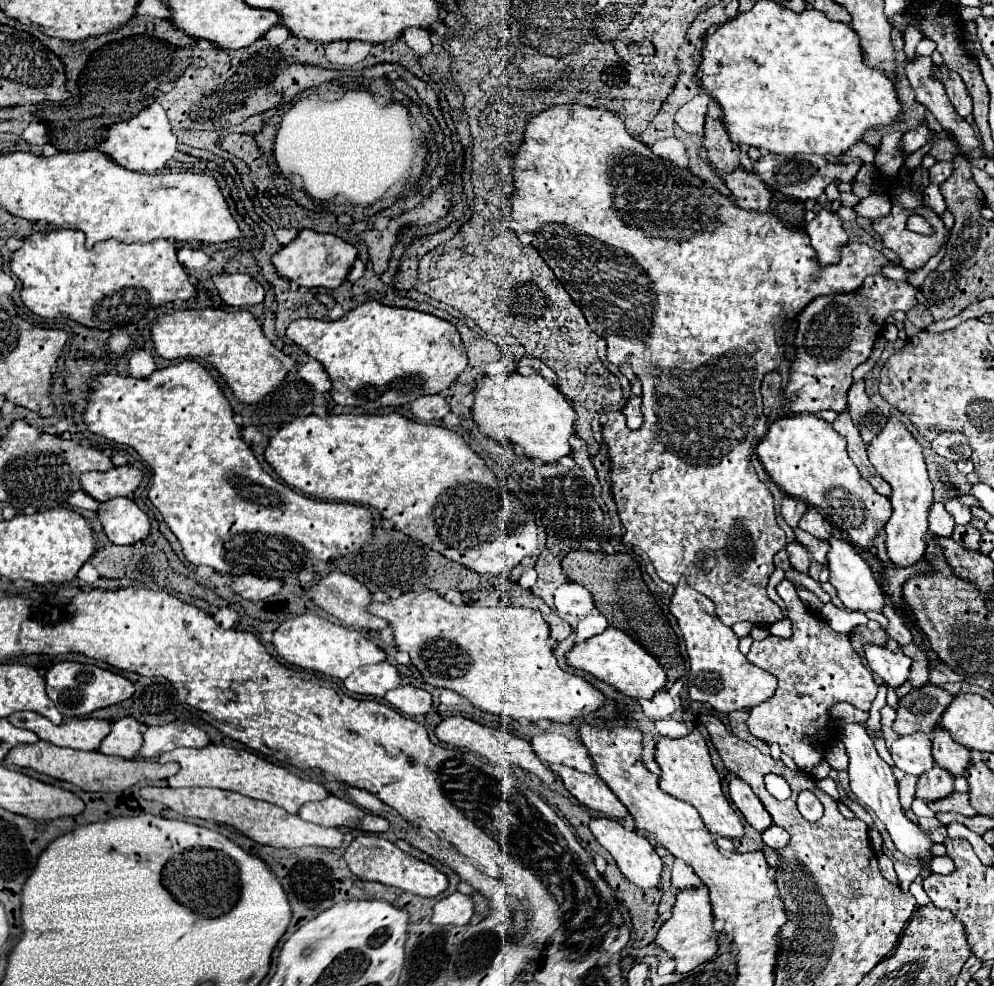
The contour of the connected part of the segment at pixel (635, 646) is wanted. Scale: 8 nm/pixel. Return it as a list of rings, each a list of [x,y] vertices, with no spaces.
[[[607,627],[603,633],[587,639],[583,643],[577,643],[567,653],[567,663],[569,663],[569,667],[591,673],[599,681],[609,683],[611,687],[615,687],[617,691],[621,691],[633,699],[641,699],[641,697],[651,699],[667,683],[665,671],[661,669],[661,665],[637,641],[633,641],[625,631],[615,629],[615,627]]]

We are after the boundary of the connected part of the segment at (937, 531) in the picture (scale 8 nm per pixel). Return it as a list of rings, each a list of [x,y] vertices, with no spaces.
[[[933,503],[929,509],[929,531],[937,537],[951,537],[955,527],[953,517],[947,513],[943,503]]]

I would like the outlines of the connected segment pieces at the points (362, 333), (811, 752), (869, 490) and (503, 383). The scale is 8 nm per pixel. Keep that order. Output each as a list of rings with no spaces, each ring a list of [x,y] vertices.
[[[365,301],[337,321],[297,319],[287,327],[287,337],[301,345],[313,359],[317,359],[325,367],[333,383],[331,397],[337,405],[353,405],[365,411],[375,411],[379,407],[397,407],[403,403],[413,403],[421,395],[441,393],[467,367],[467,355],[455,325],[429,313],[389,307],[377,301]]]
[[[783,579],[777,585],[777,593],[785,601],[793,635],[789,639],[769,635],[767,639],[753,641],[747,659],[777,675],[779,685],[771,699],[749,709],[747,727],[757,739],[777,743],[801,771],[811,773],[825,761],[825,747],[837,737],[837,721],[831,717],[831,709],[837,703],[849,703],[861,711],[869,711],[877,695],[877,683],[851,647],[849,635],[833,631],[817,611],[803,605],[791,581]]]
[[[791,415],[775,421],[757,447],[757,455],[769,477],[791,497],[805,499],[819,507],[839,525],[855,545],[871,547],[885,529],[893,509],[885,495],[879,495],[857,471],[847,455],[847,441],[817,415]]]
[[[509,373],[483,377],[481,385],[475,387],[475,405],[471,411],[483,435],[509,447],[519,447],[531,459],[557,463],[571,453],[569,437],[573,435],[577,411],[573,403],[541,375],[523,377],[519,373]]]

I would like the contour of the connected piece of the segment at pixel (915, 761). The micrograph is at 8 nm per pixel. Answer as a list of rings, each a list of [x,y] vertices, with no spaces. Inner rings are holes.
[[[927,733],[905,735],[905,737],[899,737],[897,741],[893,741],[893,745],[891,745],[891,757],[893,757],[895,765],[901,771],[911,773],[915,777],[929,771],[935,765],[931,751],[933,751],[933,743]]]

